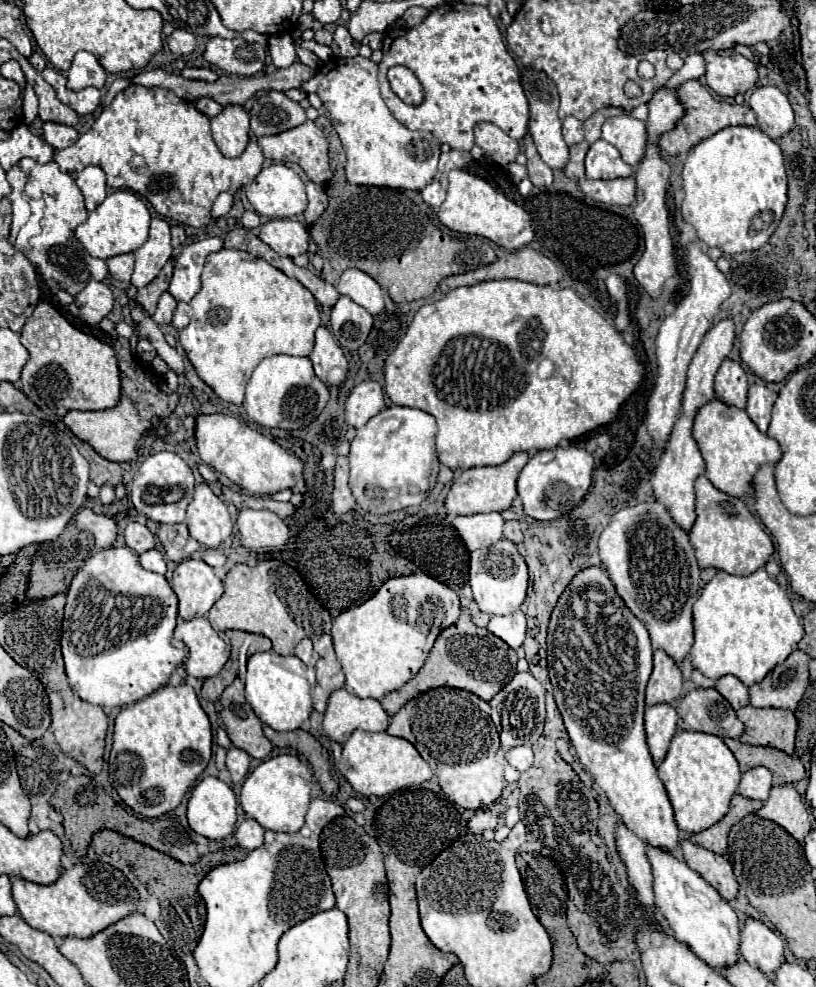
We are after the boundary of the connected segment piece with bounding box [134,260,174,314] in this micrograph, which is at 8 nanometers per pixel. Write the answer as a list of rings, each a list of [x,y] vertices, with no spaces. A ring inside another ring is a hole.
[[[168,260],[164,264],[164,268],[160,270],[160,274],[148,286],[138,290],[134,302],[140,304],[148,314],[154,314],[158,298],[162,296],[162,292],[168,290],[168,284],[170,284],[170,278],[172,278],[172,268],[174,268],[174,260]]]

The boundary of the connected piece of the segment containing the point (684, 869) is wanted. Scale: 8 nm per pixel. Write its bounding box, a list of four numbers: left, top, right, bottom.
[648,846,740,970]

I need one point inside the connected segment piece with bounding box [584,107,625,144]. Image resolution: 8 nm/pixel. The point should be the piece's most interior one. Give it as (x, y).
(592, 126)

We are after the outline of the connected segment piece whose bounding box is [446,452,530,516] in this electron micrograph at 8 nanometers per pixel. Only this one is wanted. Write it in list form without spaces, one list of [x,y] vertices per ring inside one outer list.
[[[516,452],[508,462],[498,466],[484,466],[484,468],[468,468],[460,472],[450,486],[446,496],[446,512],[450,516],[458,514],[480,514],[480,512],[502,512],[512,506],[516,498],[516,478],[520,470],[528,462],[528,452]]]

